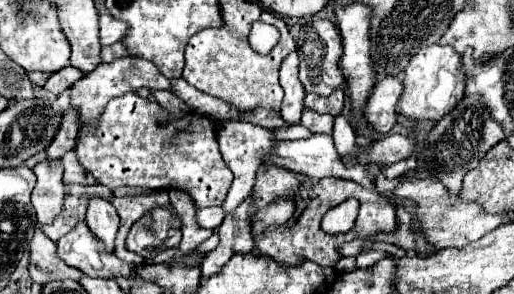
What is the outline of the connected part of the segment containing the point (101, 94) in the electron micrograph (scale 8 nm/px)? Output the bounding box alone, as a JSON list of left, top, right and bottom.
[71,56,169,124]

